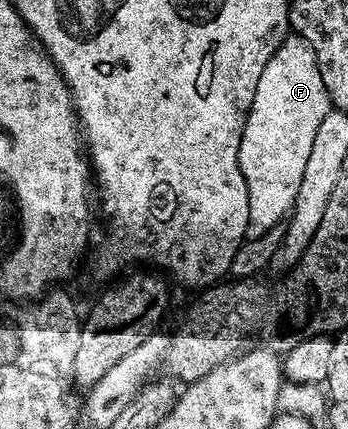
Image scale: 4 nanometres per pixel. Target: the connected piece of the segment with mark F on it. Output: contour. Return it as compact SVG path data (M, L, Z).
M286 35L271 61L267 61L263 77L259 77L239 145L239 169L243 169L247 181L250 236L263 235L278 226L297 206L299 181L303 181L311 145L315 145L315 133L330 109L329 95L323 77L319 77L311 45L303 37Z

